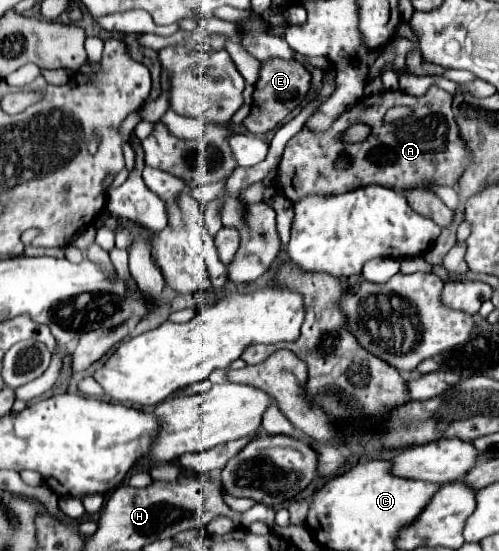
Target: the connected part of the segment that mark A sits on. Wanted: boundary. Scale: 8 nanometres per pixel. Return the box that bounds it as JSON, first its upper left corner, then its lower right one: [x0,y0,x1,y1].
[278,87,470,203]

